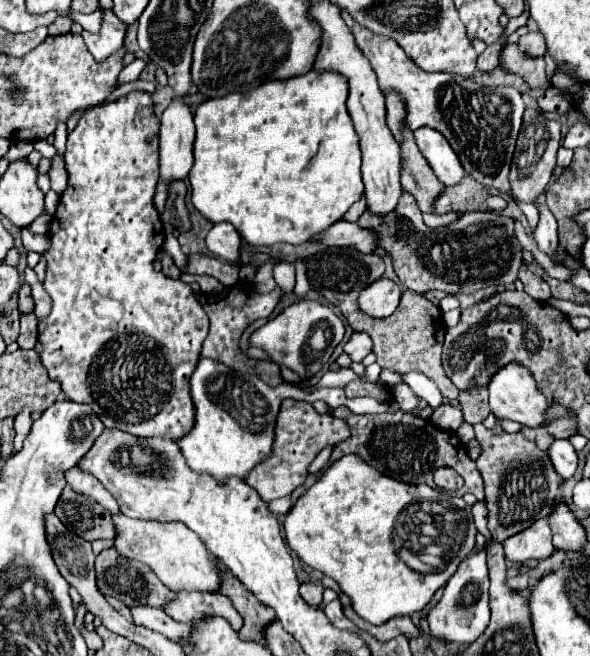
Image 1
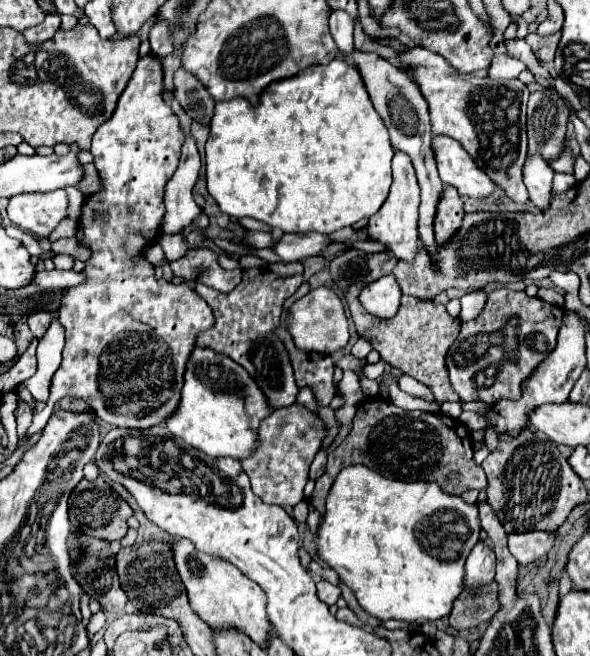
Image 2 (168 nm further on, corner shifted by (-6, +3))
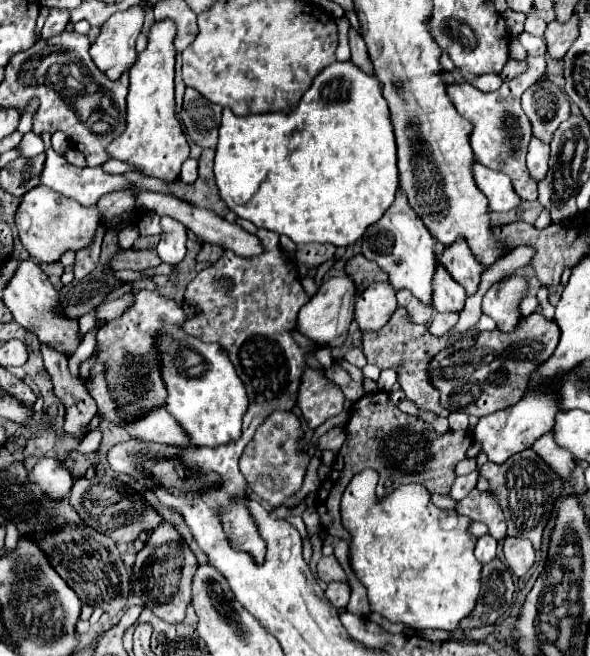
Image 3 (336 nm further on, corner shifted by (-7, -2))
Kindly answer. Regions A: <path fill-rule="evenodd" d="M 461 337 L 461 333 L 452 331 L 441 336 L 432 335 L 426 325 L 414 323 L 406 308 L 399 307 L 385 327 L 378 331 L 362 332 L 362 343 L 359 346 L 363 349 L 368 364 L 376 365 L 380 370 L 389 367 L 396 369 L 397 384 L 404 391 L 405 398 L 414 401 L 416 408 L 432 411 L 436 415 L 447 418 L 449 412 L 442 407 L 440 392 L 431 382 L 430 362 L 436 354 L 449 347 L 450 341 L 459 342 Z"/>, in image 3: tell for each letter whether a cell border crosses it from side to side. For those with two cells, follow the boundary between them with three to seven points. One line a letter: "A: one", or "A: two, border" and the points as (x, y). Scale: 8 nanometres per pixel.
A: one

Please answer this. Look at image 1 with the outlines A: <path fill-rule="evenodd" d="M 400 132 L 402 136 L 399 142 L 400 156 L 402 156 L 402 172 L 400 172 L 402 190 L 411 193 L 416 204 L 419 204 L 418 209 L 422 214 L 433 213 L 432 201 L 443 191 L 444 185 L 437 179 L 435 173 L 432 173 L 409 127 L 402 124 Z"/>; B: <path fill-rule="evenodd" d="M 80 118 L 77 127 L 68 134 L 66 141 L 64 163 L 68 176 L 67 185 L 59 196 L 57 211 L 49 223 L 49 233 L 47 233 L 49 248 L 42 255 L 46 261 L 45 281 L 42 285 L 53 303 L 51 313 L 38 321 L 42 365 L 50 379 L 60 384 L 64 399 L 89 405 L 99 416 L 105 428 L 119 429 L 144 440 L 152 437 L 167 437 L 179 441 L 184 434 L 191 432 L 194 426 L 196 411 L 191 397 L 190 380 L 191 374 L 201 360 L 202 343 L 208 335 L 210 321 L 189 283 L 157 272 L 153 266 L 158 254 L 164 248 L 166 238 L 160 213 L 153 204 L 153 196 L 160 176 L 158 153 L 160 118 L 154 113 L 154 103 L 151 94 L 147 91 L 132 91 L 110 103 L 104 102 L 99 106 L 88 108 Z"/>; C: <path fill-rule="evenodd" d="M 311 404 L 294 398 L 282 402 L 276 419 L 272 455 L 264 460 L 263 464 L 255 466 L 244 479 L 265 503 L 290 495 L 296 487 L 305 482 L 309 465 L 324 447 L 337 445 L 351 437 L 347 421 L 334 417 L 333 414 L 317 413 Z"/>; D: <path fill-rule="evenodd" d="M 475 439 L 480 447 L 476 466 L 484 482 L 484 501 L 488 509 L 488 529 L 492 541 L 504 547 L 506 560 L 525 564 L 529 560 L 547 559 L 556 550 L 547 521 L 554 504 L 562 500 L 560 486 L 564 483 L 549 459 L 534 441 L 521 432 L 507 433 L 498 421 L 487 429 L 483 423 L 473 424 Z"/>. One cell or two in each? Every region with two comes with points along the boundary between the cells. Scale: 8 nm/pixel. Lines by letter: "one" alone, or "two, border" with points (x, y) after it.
A: one
B: one
C: one
D: two, border (545, 518), (536, 519), (521, 531), (509, 536), (502, 544)

